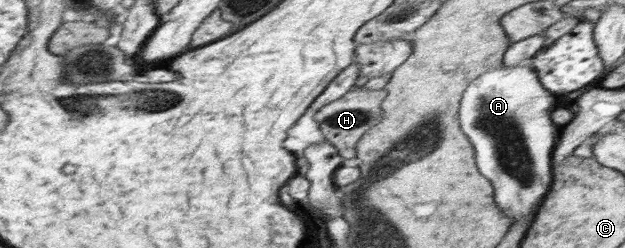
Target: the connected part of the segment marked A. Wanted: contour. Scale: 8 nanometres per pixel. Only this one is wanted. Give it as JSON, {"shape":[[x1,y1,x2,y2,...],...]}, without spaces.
{"shape":[[523,63,514,66,504,66,494,70,489,70,480,76,480,80,474,80,472,84,467,84,468,92,464,92,464,104,460,104,460,124,464,124,464,134,468,136,468,140,472,140,472,148,476,148,476,168,480,168,480,172,484,172,484,176,488,176,488,180,492,180,492,184,496,184,496,204,500,204,500,208,506,208,504,214,510,218,516,218,517,223,520,219,530,219,537,212,538,207,542,204,550,186,550,152,552,146,556,142,556,127,552,124,550,112,554,110,554,96,550,96,543,85,540,84,538,74,535,69,530,67,530,64]]}

